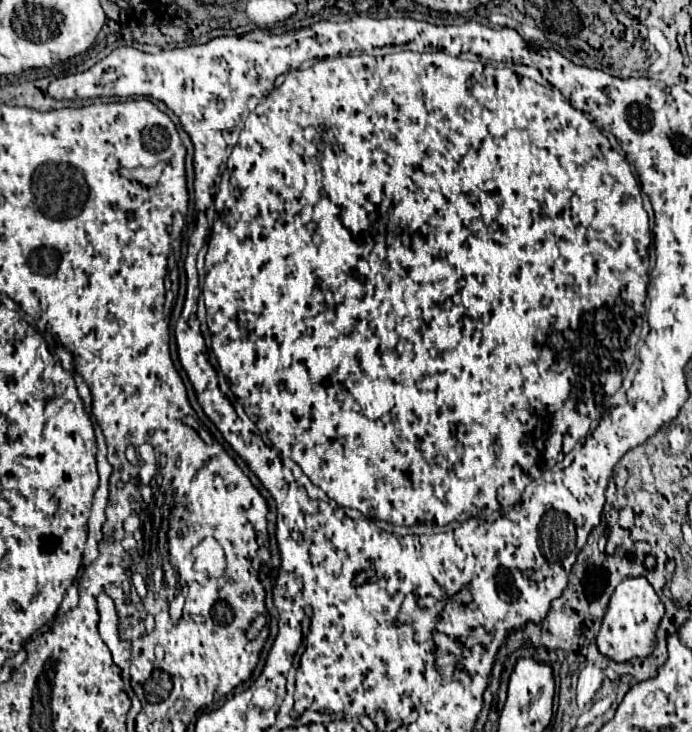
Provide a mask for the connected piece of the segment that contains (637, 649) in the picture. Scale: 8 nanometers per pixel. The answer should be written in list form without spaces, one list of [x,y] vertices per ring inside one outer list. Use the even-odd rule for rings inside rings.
[[[645,577],[623,579],[611,595],[603,615],[603,623],[597,633],[599,651],[617,663],[625,663],[633,657],[647,657],[655,649],[655,629],[663,615],[665,607]]]

